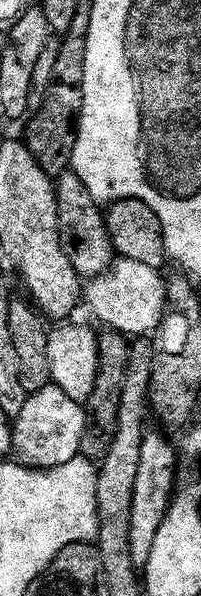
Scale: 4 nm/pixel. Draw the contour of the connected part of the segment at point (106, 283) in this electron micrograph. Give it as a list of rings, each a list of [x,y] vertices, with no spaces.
[[[119,256],[103,273],[96,274],[84,283],[82,299],[108,329],[135,338],[145,336],[145,333],[154,333],[160,326],[167,308],[167,282],[164,282],[160,274],[154,266]]]

